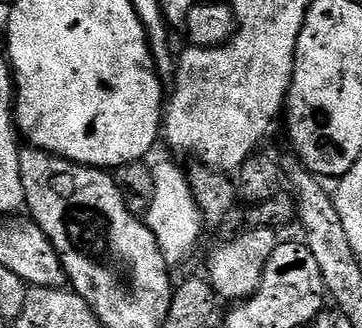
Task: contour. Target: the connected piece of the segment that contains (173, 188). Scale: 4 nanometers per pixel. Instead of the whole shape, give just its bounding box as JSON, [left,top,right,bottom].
[146,160,206,266]

